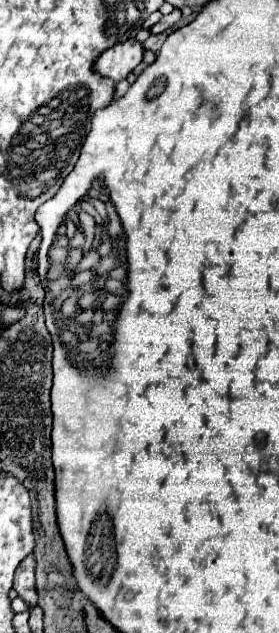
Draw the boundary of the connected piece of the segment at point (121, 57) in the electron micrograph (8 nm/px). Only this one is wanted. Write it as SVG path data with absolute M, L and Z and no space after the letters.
M130 38L122 44L116 44L116 46L108 48L106 52L102 52L102 56L96 60L94 68L102 76L106 76L114 82L120 82L142 62L142 52L144 52L142 44L134 38Z

